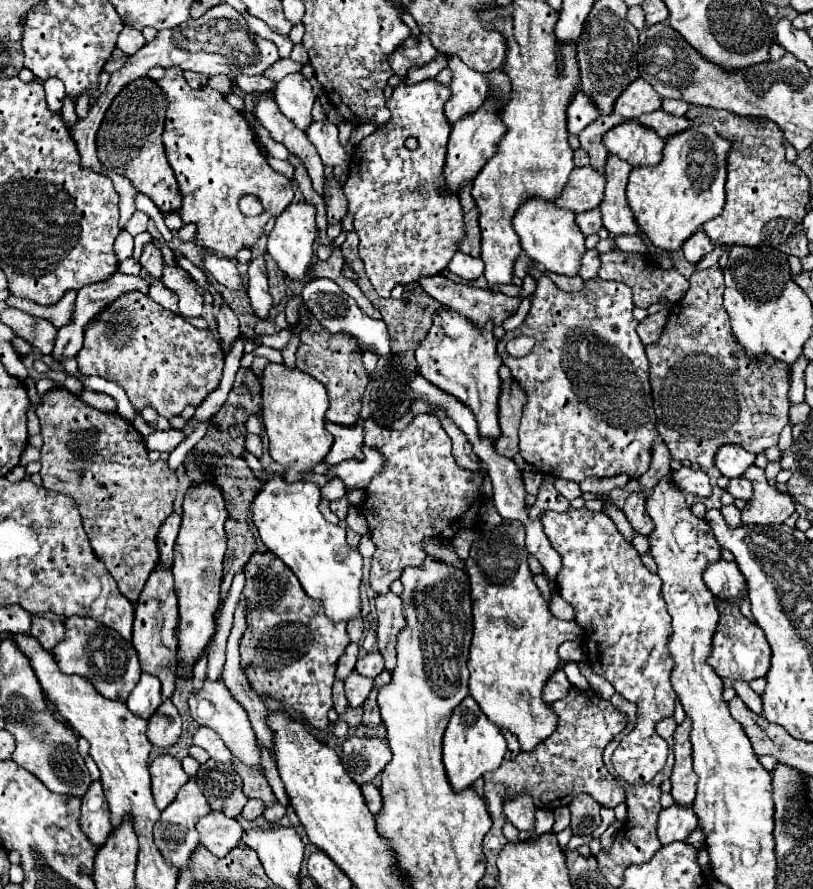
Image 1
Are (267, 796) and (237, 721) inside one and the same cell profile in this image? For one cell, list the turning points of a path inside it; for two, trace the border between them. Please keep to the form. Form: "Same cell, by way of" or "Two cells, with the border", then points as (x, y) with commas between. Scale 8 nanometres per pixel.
Two cells, with the border (232, 757), (237, 757), (238, 761), (243, 762), (243, 764), (246, 764), (247, 766), (253, 767), (253, 770), (259, 770), (259, 772), (264, 773)

